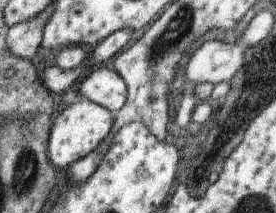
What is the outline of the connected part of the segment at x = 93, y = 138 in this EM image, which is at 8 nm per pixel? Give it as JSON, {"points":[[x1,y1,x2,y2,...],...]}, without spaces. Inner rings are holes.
{"points":[[80,98,78,102,67,106,52,123,47,145,47,155,51,163,66,168,73,162,86,158,108,136,114,119,114,113,91,100]]}

